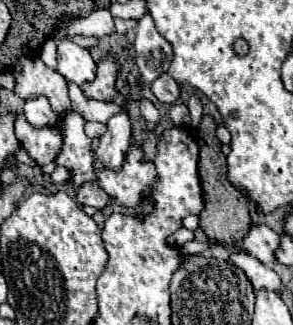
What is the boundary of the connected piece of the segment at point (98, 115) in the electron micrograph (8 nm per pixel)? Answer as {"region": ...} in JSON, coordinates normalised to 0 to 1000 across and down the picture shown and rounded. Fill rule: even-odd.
{"region":[[[235,255],[235,298],[249,317],[249,342],[270,348],[297,372],[365,378],[365,366],[379,366],[379,354],[413,342],[413,329],[392,311],[331,311],[331,305],[290,298],[276,268],[263,268],[256,255]]]}

